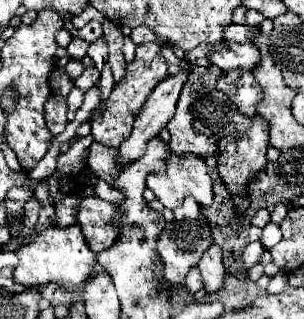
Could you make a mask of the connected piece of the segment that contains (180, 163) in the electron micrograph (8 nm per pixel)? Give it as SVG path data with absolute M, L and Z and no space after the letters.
M172 153L166 173L150 175L146 183L148 189L154 191L156 199L172 211L182 205L186 195L194 197L200 207L208 207L212 203L212 179L204 159L194 155L178 157Z

